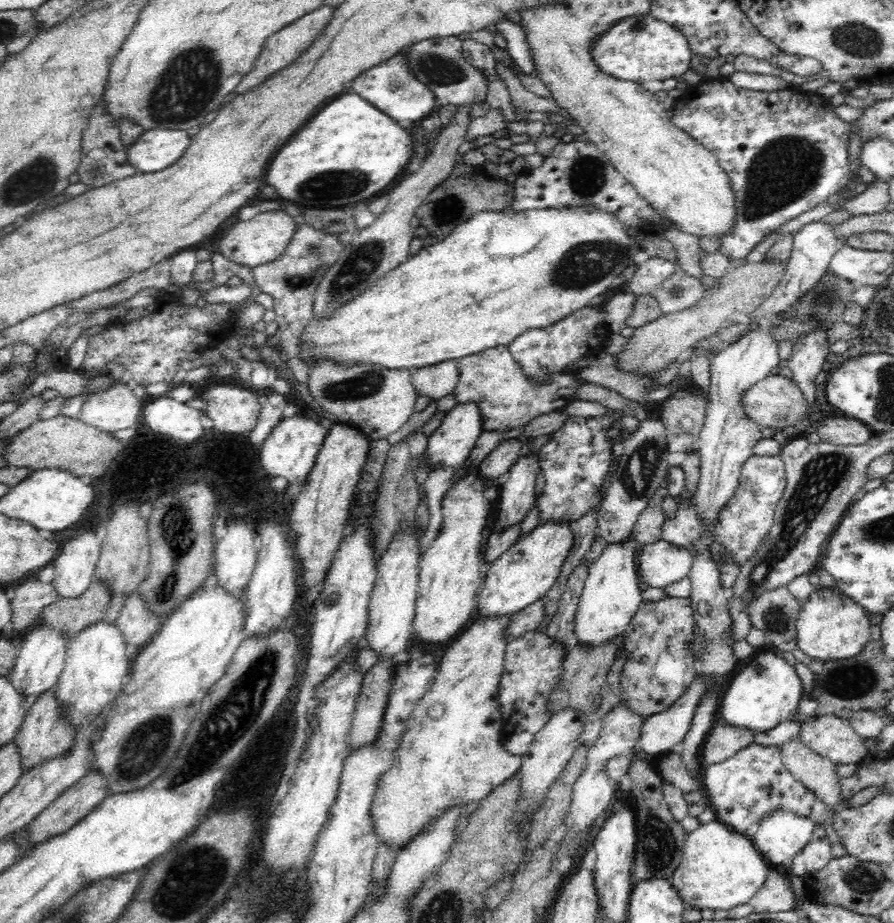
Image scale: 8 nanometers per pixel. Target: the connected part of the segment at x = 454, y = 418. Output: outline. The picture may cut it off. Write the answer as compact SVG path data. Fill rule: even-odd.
M456 403L456 405L445 413L439 427L428 436L428 450L426 450L426 460L429 468L462 468L467 462L468 456L474 450L478 437L483 433L482 411L478 403Z

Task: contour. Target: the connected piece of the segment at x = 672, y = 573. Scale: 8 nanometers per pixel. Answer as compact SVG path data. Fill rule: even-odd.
M664 539L654 541L650 544L641 545L638 552L638 574L643 586L654 586L656 588L669 587L670 585L689 576L692 568L692 554L687 547L679 547Z

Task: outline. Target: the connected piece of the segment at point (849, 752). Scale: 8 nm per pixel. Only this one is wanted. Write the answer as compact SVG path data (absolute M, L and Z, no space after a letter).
M834 715L816 716L801 727L801 740L816 754L836 764L860 764L867 756L862 739L849 720Z

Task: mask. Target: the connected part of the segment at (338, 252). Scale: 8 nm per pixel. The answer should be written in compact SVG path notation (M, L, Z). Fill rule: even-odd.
M297 223L297 226L288 248L276 260L252 267L252 278L260 288L260 292L270 294L273 298L275 321L278 325L278 336L280 336L277 349L283 355L286 366L293 373L292 376L299 382L307 383L309 370L306 361L300 357L300 338L314 319L313 298L318 282L340 259L345 245L340 242L338 235L327 234L308 224Z

